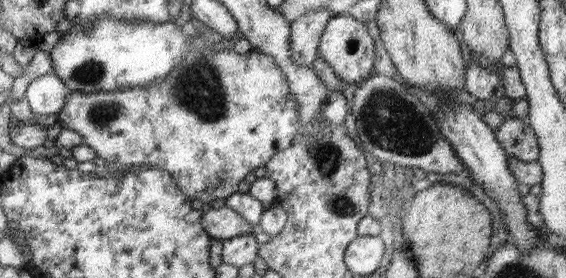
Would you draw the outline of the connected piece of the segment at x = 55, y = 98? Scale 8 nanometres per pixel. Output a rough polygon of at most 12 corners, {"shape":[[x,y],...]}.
{"shape":[[55,72],[22,96],[35,115],[57,115],[71,91]]}

